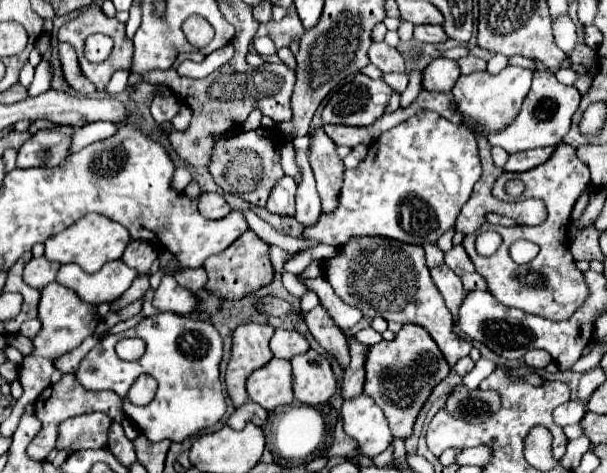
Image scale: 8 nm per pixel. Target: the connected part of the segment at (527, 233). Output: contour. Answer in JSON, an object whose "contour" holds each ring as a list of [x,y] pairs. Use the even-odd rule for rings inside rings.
{"contour":[[[559,144],[555,154],[541,166],[533,168],[531,172],[523,172],[523,174],[507,174],[503,172],[501,178],[495,182],[493,186],[493,194],[505,202],[522,201],[528,198],[537,198],[543,200],[547,204],[549,216],[543,224],[539,226],[495,226],[495,224],[483,224],[477,232],[467,234],[463,240],[463,248],[469,254],[471,262],[475,264],[477,272],[487,280],[489,284],[489,292],[505,306],[511,308],[519,308],[523,312],[529,314],[537,314],[549,320],[567,320],[573,316],[573,312],[577,308],[583,306],[585,298],[589,296],[589,288],[585,284],[583,272],[577,270],[575,260],[569,252],[569,238],[567,238],[567,230],[569,230],[569,220],[571,220],[571,210],[575,206],[575,202],[579,200],[579,196],[587,190],[589,186],[589,168],[585,168],[585,164],[581,164],[581,160],[577,160],[575,156],[575,148],[567,146],[567,144]],[[505,180],[521,180],[525,184],[525,190],[521,196],[509,196],[505,192]],[[483,230],[495,230],[497,234],[501,234],[503,242],[499,246],[499,250],[493,256],[481,256],[475,250],[475,240]],[[515,240],[529,240],[535,242],[541,250],[539,254],[529,262],[529,264],[515,264],[509,258],[509,246]]]}

